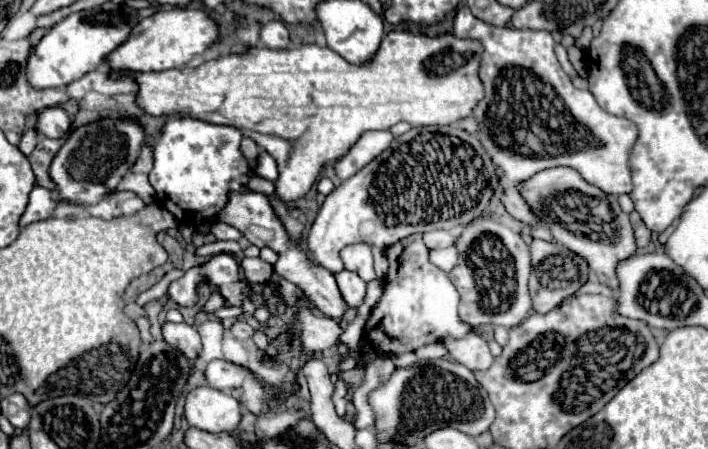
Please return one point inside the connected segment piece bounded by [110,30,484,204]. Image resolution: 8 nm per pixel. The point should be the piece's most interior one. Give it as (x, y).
(307, 106)

